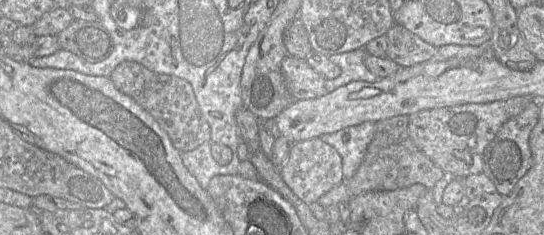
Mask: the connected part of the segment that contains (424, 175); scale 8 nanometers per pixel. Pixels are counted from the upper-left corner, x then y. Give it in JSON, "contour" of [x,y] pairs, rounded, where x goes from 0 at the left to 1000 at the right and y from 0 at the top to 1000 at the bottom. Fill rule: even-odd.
{"contour":[[[750,489],[724,494],[691,519],[688,579],[653,740],[634,766],[647,834],[675,817],[711,817],[774,783],[796,804],[818,736],[761,613],[750,562]]]}

